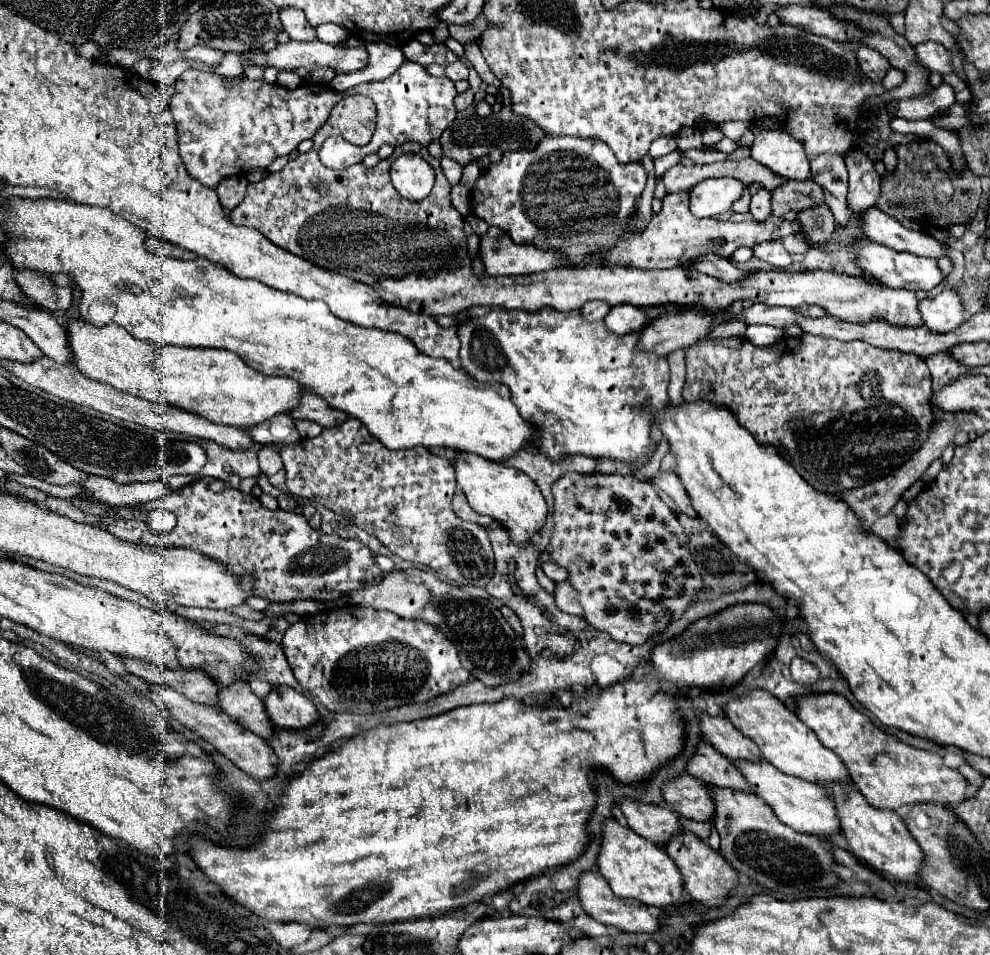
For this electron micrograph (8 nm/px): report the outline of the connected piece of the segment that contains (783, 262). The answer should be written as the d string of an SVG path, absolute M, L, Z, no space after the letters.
M770 242L770 244L760 244L754 248L754 258L760 258L780 270L792 266L792 256L786 252L786 248L780 242Z

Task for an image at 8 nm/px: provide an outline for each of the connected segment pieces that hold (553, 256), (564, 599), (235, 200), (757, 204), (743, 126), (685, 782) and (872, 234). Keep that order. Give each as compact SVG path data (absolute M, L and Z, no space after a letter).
M490 226L480 236L480 258L488 276L524 276L562 266L558 252L514 244L496 226Z
M560 582L556 592L554 592L556 604L558 608L562 608L564 612L570 612L574 616L582 616L582 606L578 602L578 592L570 586L570 582Z
M230 176L230 178L224 178L218 188L216 188L216 194L220 198L220 204L226 208L226 210L232 210L236 208L244 196L246 196L246 178L244 176Z
M760 190L760 192L756 192L752 196L748 212L750 212L750 216L754 220L762 220L762 218L766 218L766 214L770 214L770 206L772 206L770 204L770 192L768 190Z
M742 120L722 122L720 130L722 130L724 136L728 136L728 138L732 138L732 140L740 140L742 134L744 134L746 130L750 130L750 122L742 122Z
M682 774L680 778L666 782L664 802L676 808L680 816L686 816L698 822L712 820L716 812L710 788L702 780L690 774Z
M880 210L866 212L858 218L862 230L866 230L866 236L872 242L878 242L882 246L900 250L900 252L912 252L918 256L934 256L934 260L946 256L948 246L942 246L938 240L928 236L920 230L910 230L902 226L892 216L886 216Z

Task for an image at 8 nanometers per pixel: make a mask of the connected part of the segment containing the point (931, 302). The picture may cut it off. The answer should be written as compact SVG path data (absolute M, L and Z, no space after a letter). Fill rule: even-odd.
M942 290L936 298L922 300L918 304L918 310L922 314L924 326L938 334L950 332L964 322L962 318L964 306L954 290Z

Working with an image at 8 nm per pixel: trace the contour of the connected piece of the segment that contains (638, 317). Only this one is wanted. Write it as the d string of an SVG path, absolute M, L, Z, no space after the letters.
M618 304L612 306L610 314L604 318L606 326L616 332L616 334L626 334L626 332L636 332L642 330L646 324L650 324L650 316L646 316L644 308L632 306L632 304Z

